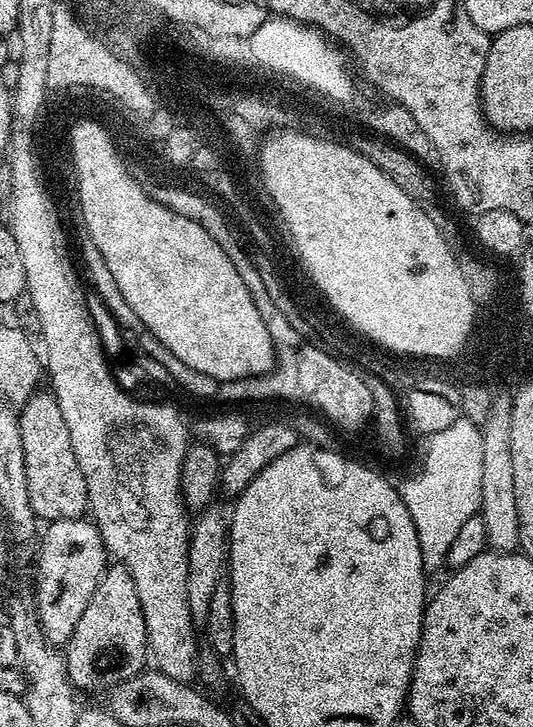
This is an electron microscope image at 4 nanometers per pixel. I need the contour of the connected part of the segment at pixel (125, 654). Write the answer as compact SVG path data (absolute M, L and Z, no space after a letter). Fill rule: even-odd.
M109 563L94 594L90 594L86 610L78 618L78 626L74 626L74 634L68 639L68 678L73 689L104 694L145 671L144 659L147 661L149 656L146 622L138 602L138 590L134 590L134 578L130 578L130 570L124 564Z

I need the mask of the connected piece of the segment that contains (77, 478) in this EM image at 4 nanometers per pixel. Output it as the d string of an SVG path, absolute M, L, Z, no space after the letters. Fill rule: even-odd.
M40 390L22 405L18 415L29 502L34 514L44 522L81 519L89 511L86 478L82 478L78 458L74 458L74 446L70 446L70 430L66 430L62 406L58 406L51 391Z

